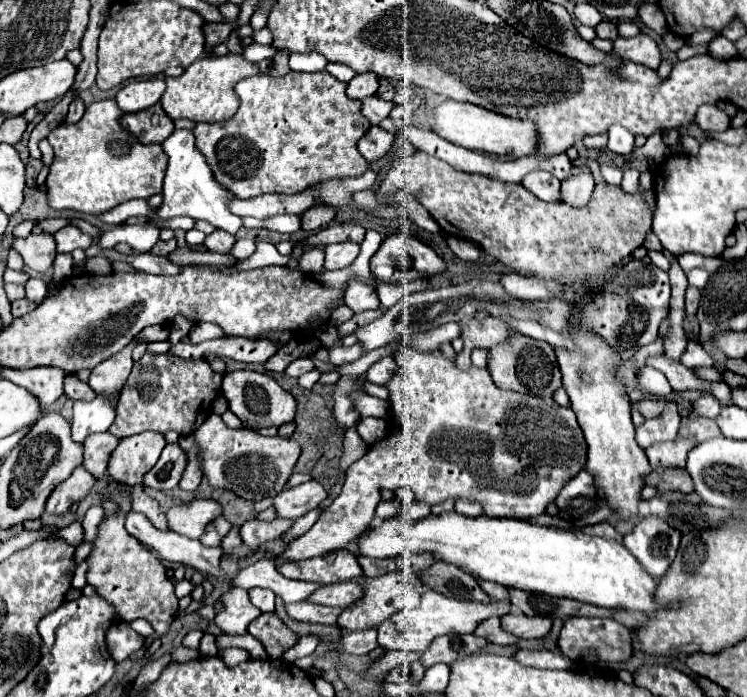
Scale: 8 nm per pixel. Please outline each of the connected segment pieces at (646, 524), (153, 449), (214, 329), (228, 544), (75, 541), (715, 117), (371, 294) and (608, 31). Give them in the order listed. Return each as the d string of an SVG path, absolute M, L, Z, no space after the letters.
M644 517L622 541L622 545L638 559L638 563L642 563L648 575L654 575L654 579L660 579L666 573L676 557L678 543L680 533L658 517Z
M144 431L122 439L108 461L110 477L126 485L142 485L146 471L154 467L164 445L164 435L154 431Z
M198 323L194 325L194 329L190 331L190 341L192 343L200 343L200 341L208 341L208 339L222 339L222 337L228 337L218 325L214 323Z
M232 527L229 533L223 538L221 542L221 547L225 554L230 554L231 551L242 544L239 529Z
M74 521L72 525L58 529L58 531L52 535L52 539L64 539L68 545L76 547L76 545L80 545L82 539L84 539L84 529L82 529L82 525L80 525L78 521Z
M700 105L696 123L702 131L726 131L730 127L730 117L716 105Z
M352 281L350 283L348 291L344 293L344 301L354 313L362 313L362 311L380 307L378 293L372 287L368 287L368 285L360 283L360 281Z
M602 21L602 23L598 23L596 35L598 35L600 39L616 39L616 37L618 37L616 23L612 23L612 21Z

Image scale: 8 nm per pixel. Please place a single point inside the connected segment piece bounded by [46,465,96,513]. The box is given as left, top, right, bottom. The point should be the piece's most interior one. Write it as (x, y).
(75, 488)

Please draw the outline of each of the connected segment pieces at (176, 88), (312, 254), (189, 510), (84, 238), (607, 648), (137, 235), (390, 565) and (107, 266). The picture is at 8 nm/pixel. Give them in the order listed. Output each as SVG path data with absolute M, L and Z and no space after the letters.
M280 51L272 59L260 61L260 63L250 63L242 55L228 53L224 57L210 55L206 59L194 61L190 67L186 67L184 75L180 77L166 77L166 91L160 99L166 115L176 121L176 119L192 119L196 123L218 123L226 121L234 115L238 107L238 97L236 97L236 83L250 77L250 75L272 75L280 77L290 73L288 67L288 53Z
M314 247L310 251L304 251L302 257L300 257L300 269L306 275L314 275L314 273L322 271L324 269L322 263L324 263L324 251L318 249L318 247Z
M194 499L190 503L182 503L166 511L168 529L190 539L200 539L200 535L204 533L204 527L210 521L214 521L220 513L222 513L222 507L218 501Z
M68 225L60 231L56 231L54 237L58 243L58 253L72 253L74 249L88 249L92 245L92 237L82 233L74 225Z
M570 617L564 621L557 646L572 661L610 661L620 663L632 655L632 637L630 629L620 625L614 619L592 619L592 617Z
M150 223L116 227L112 231L102 233L102 237L98 239L98 247L102 251L106 251L106 249L114 249L118 243L128 243L138 253L146 253L158 241L158 233L160 233L160 229L156 225L150 225Z
M358 557L358 563L362 565L366 577L386 575L390 571L396 571L396 565L398 565L396 559L366 559L366 557Z
M95 256L87 260L85 263L87 272L90 275L103 276L112 273L111 262L102 256Z

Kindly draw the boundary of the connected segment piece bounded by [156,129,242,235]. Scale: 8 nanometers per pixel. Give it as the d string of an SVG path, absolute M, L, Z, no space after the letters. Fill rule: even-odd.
M176 129L164 143L162 143L166 155L170 157L168 161L168 171L164 179L164 203L156 211L156 217L170 219L176 215L188 215L194 219L204 219L212 223L216 229L222 229L230 235L236 235L238 229L242 227L242 219L228 209L228 201L234 197L230 191L226 191L216 179L212 177L212 171L204 159L204 155L196 149L194 145L194 135L192 131L186 129Z

